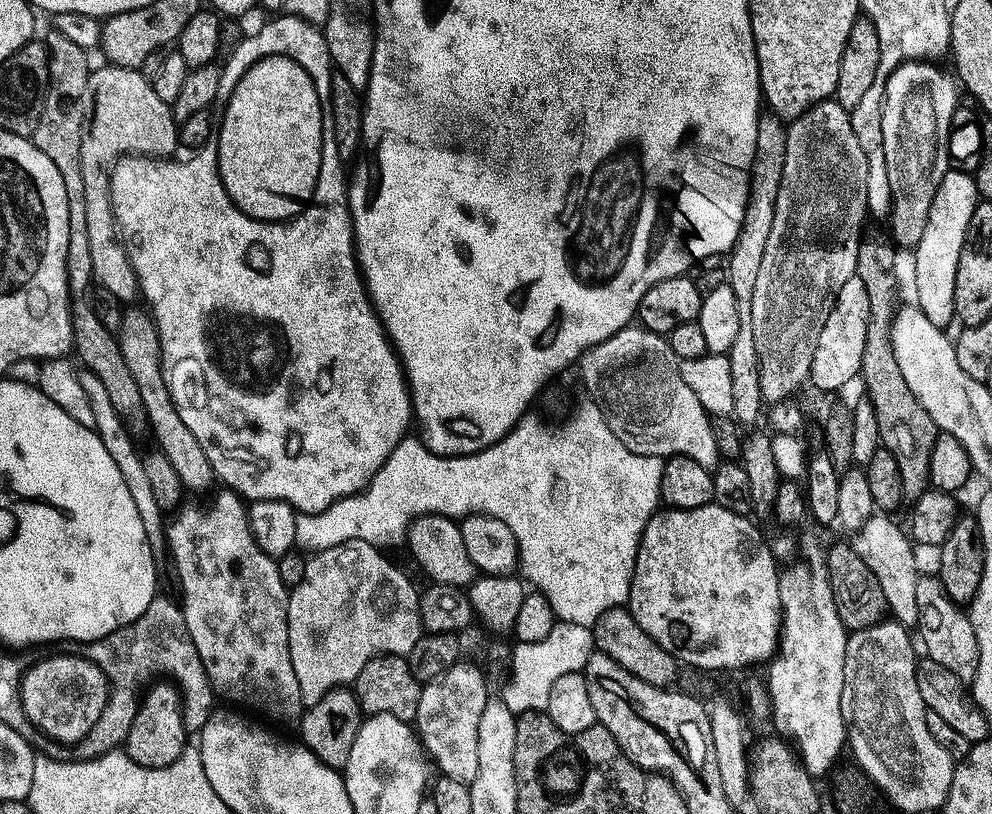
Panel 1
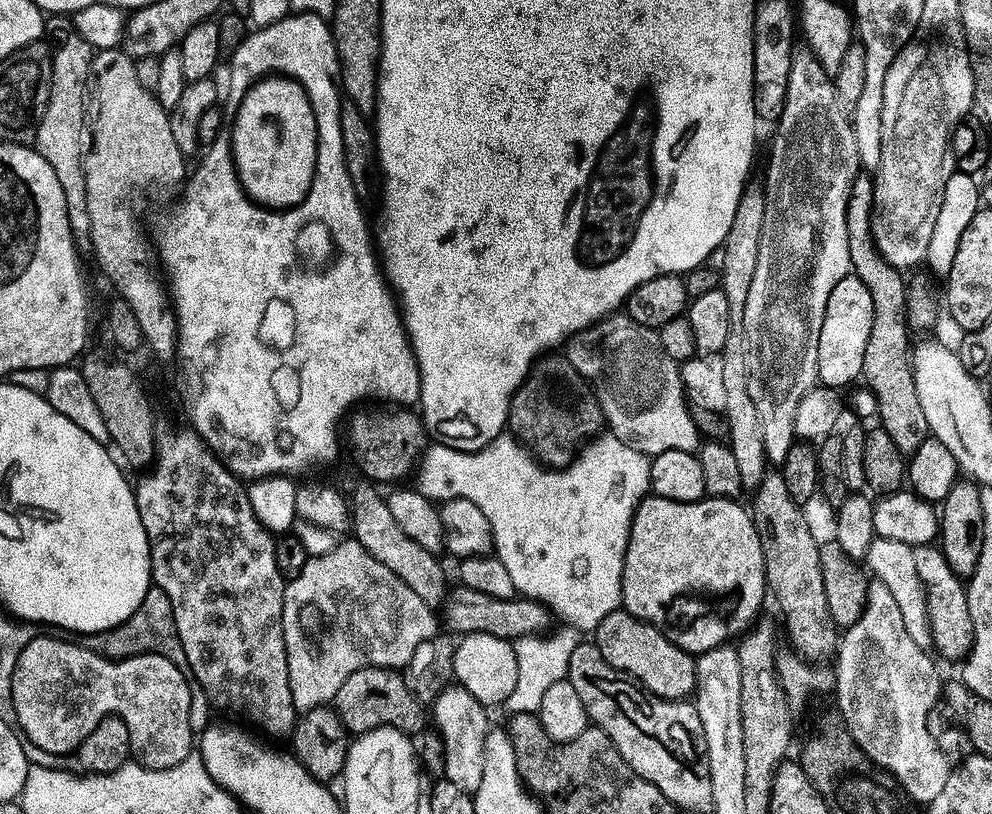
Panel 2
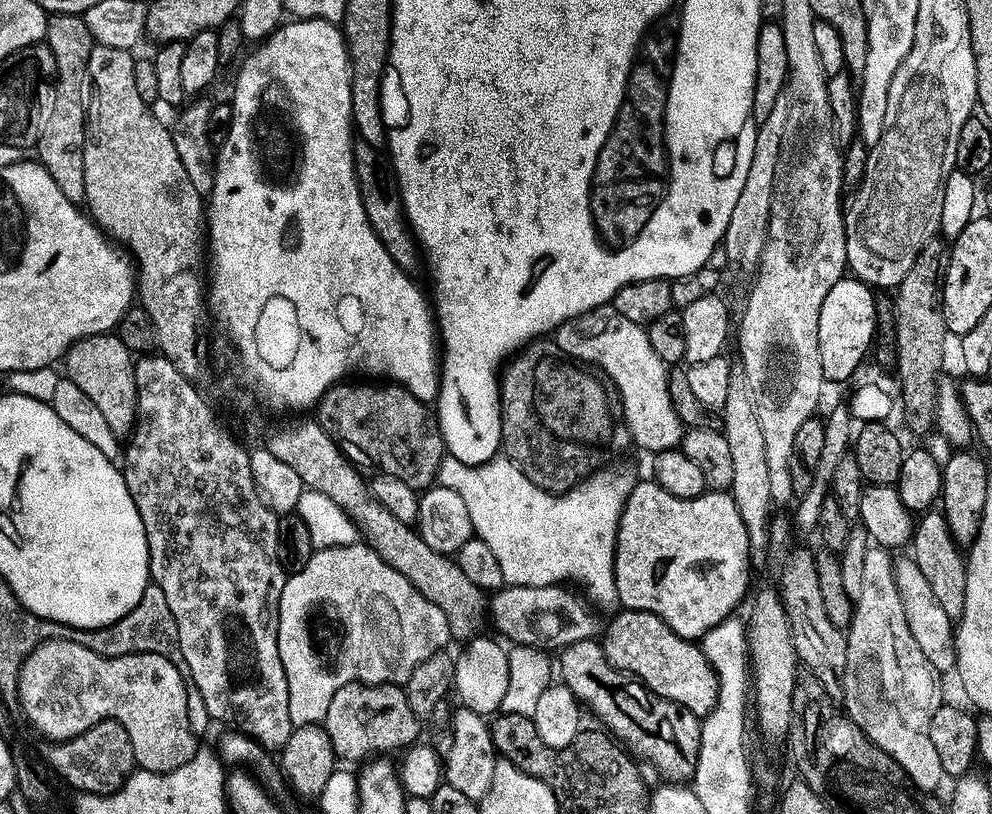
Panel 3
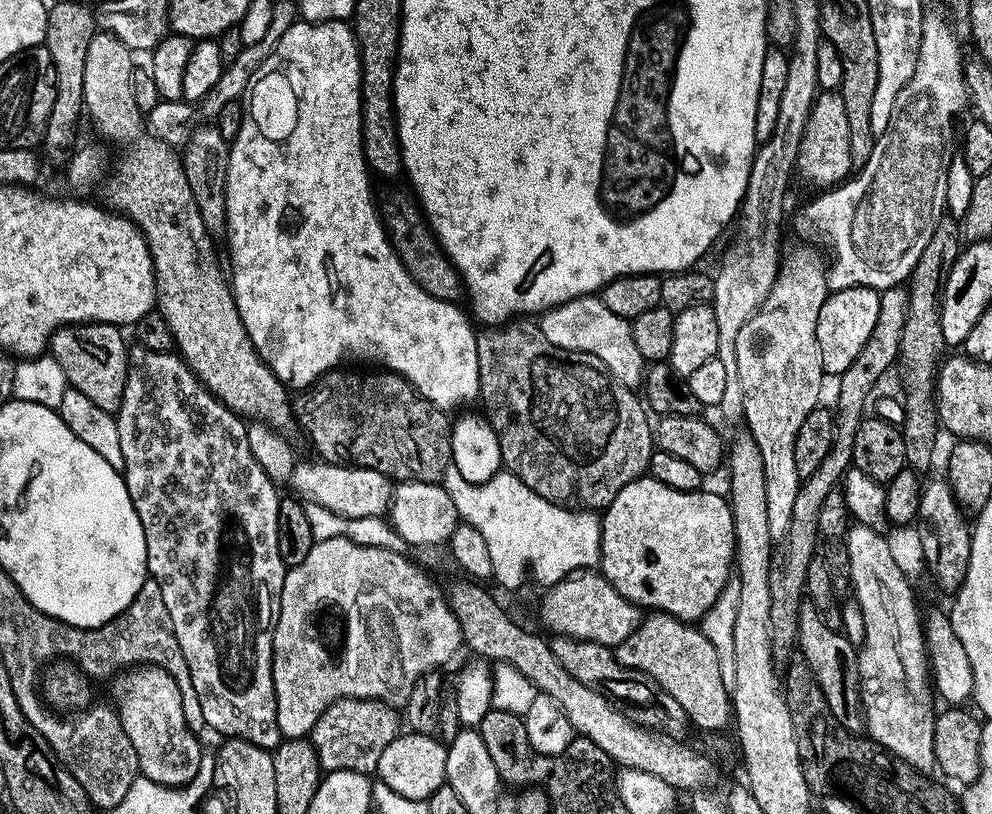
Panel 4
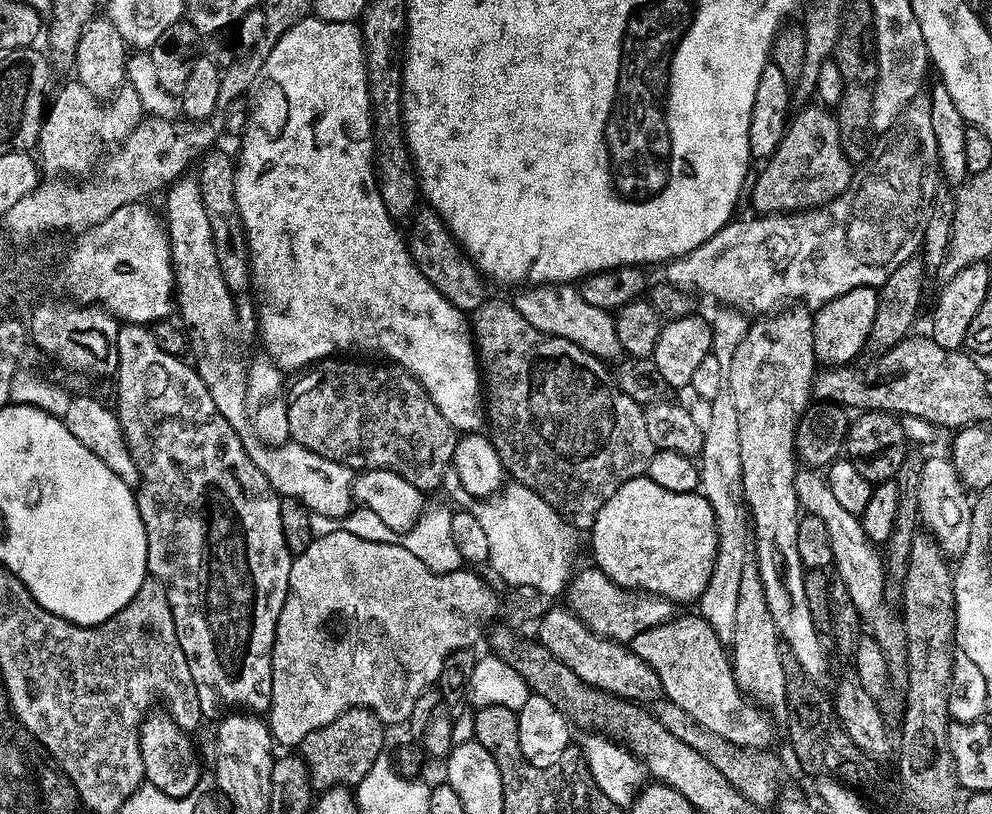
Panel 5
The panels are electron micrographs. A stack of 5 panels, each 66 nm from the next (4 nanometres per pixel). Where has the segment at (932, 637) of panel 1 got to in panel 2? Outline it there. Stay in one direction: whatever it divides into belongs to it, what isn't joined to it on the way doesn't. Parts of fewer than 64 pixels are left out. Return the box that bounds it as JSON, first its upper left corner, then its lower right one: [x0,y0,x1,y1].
[915,545,975,661]

